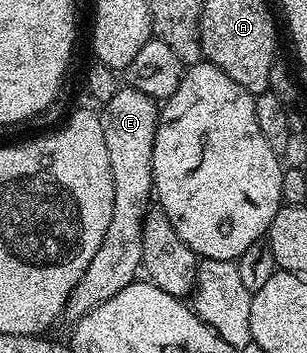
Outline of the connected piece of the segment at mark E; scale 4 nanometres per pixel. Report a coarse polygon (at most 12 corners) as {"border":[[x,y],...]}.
{"border":[[126,84],[100,110],[112,220],[65,321],[142,270],[160,106]]}

